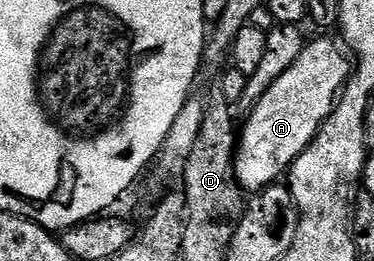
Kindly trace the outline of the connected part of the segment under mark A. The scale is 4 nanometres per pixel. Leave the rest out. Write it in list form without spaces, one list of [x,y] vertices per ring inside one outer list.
[[[319,36],[316,42],[308,41],[303,47],[301,56],[293,60],[293,68],[283,73],[269,92],[261,96],[261,100],[246,115],[247,123],[242,123],[241,133],[237,138],[237,153],[235,156],[235,176],[244,191],[258,192],[266,186],[274,186],[279,178],[290,171],[291,166],[307,150],[307,145],[319,134],[327,117],[335,108],[336,101],[353,73],[353,62],[343,55],[344,47],[331,39],[331,36]]]

